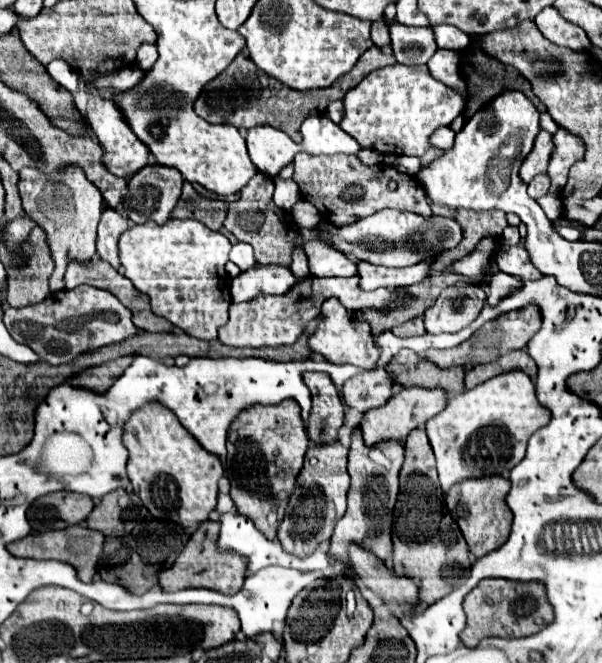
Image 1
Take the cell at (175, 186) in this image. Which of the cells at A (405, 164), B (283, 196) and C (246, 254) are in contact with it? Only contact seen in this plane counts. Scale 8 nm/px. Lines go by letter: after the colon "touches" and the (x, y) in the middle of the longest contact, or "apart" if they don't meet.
A: apart
B: apart
C: apart

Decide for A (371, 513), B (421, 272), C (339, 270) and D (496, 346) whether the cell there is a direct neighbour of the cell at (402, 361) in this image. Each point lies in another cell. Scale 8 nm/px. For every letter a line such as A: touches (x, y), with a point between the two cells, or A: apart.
A: apart
B: apart
C: apart
D: touches (443, 366)

